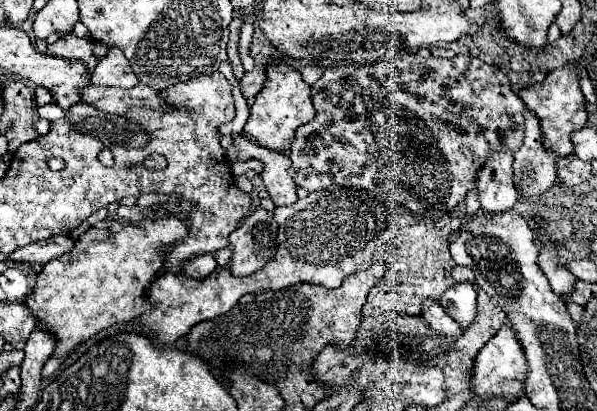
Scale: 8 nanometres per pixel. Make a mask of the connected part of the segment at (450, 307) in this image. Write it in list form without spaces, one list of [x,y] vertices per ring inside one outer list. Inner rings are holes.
[[[459,282],[443,292],[439,304],[445,308],[445,312],[451,318],[455,318],[459,322],[461,328],[467,328],[475,316],[475,300],[477,300],[475,284]]]

